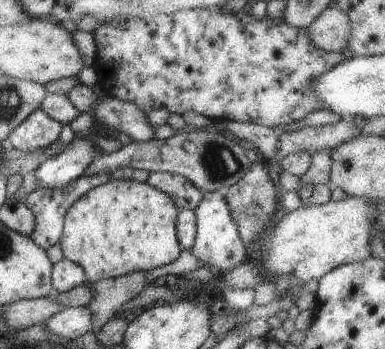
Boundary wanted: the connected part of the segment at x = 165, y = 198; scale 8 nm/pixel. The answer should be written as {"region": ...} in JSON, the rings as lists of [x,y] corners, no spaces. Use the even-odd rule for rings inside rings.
{"region":[[[150,172],[141,183],[109,178],[81,195],[65,212],[58,241],[62,257],[78,263],[89,283],[165,265],[180,252],[176,235],[178,210],[193,210],[203,194],[182,175],[169,172]]]}

